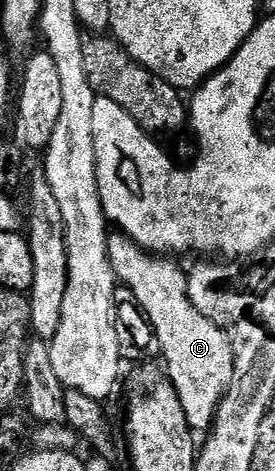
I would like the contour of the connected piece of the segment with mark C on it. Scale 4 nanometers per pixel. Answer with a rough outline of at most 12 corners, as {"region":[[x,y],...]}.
{"region":[[122,233],[117,280],[152,326],[193,432],[235,375],[227,332],[190,301],[187,272]]}

